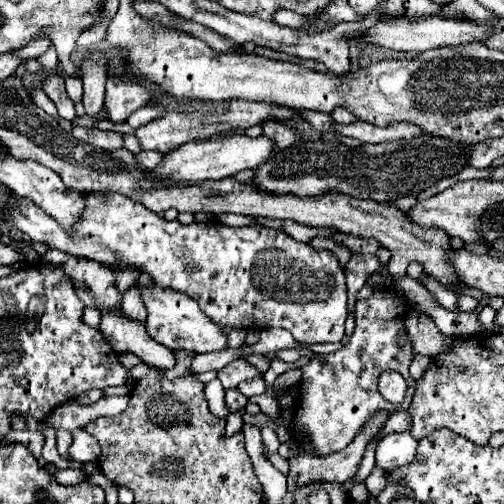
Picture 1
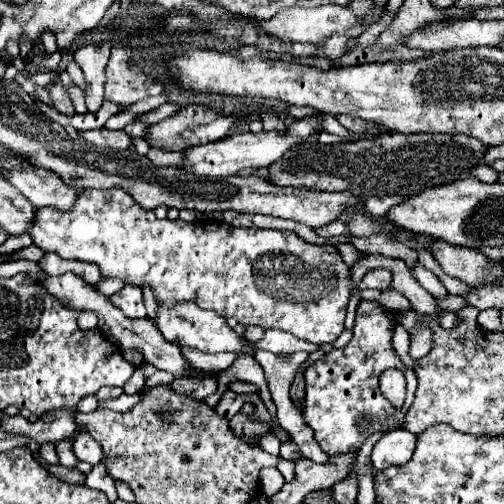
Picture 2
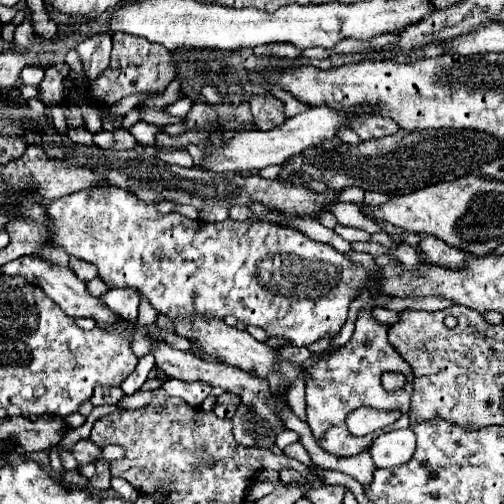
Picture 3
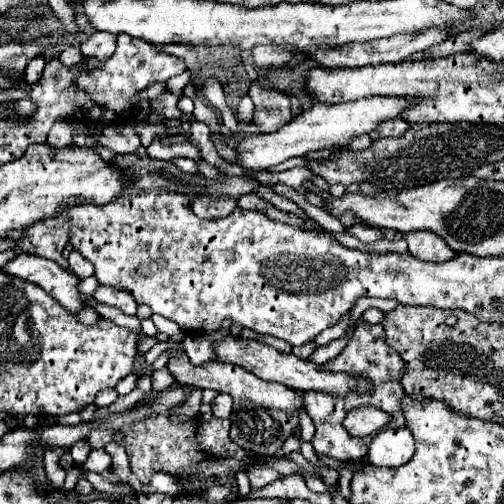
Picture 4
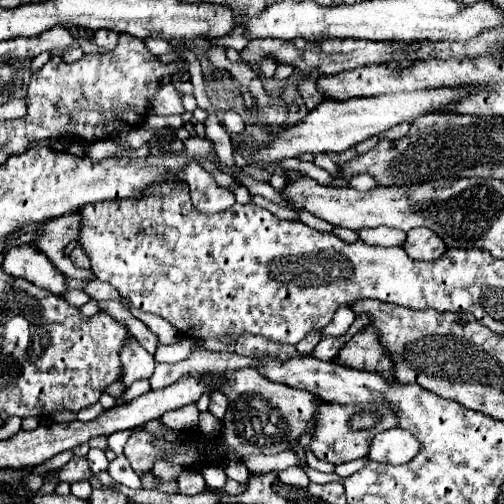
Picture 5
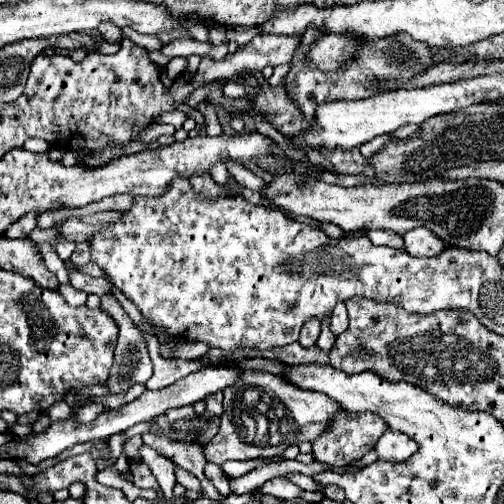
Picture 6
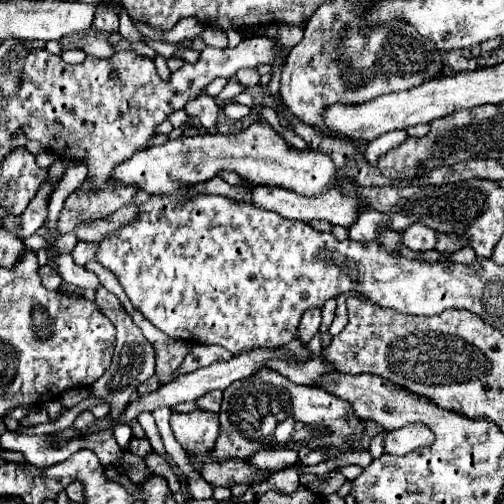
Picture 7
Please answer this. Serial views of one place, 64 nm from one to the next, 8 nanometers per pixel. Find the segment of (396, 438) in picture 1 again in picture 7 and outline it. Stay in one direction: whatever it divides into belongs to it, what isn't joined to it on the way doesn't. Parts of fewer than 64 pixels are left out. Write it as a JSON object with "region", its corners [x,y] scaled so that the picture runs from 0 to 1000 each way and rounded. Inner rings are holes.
{"region":[[[817,841],[770,857],[762,869],[762,897],[778,905],[802,905],[810,897],[821,897],[825,889],[837,889],[841,881],[853,881],[857,873],[861,861],[845,845]]]}

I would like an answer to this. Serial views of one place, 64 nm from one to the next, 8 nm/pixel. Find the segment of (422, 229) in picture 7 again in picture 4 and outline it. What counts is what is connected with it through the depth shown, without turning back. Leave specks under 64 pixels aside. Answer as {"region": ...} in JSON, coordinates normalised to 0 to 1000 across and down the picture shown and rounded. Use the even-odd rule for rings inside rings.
{"region":[[[845,456],[810,460],[802,472],[810,480],[813,504],[833,516],[881,520],[905,508],[905,500],[897,500],[897,492],[889,492],[889,484],[881,484],[881,476],[873,476],[873,468],[861,468],[857,460],[845,460]]]}

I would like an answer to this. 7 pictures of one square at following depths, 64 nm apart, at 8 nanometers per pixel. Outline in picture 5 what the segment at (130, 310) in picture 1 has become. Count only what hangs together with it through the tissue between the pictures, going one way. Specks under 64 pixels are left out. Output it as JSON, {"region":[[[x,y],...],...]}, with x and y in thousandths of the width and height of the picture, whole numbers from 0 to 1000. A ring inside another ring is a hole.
{"region":[[[187,556],[175,563],[171,583],[179,583],[187,595],[242,595],[238,579],[230,579],[230,571],[222,571],[218,563],[206,563],[198,556]]]}

